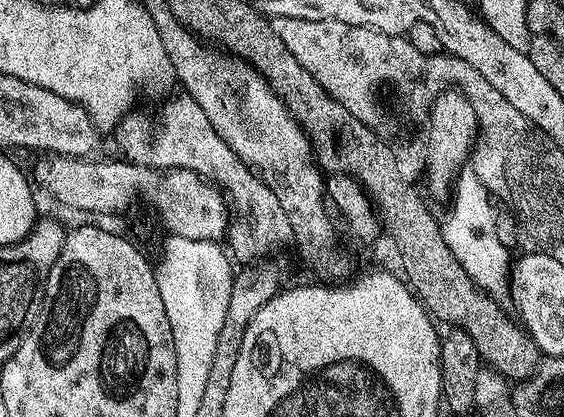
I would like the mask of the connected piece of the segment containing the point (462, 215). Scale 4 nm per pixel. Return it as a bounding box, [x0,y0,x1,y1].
[444,168,510,296]

